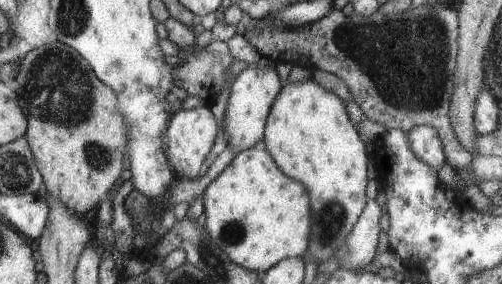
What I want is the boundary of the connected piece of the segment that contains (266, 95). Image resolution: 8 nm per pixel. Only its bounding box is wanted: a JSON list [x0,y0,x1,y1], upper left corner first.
[223,66,284,154]

